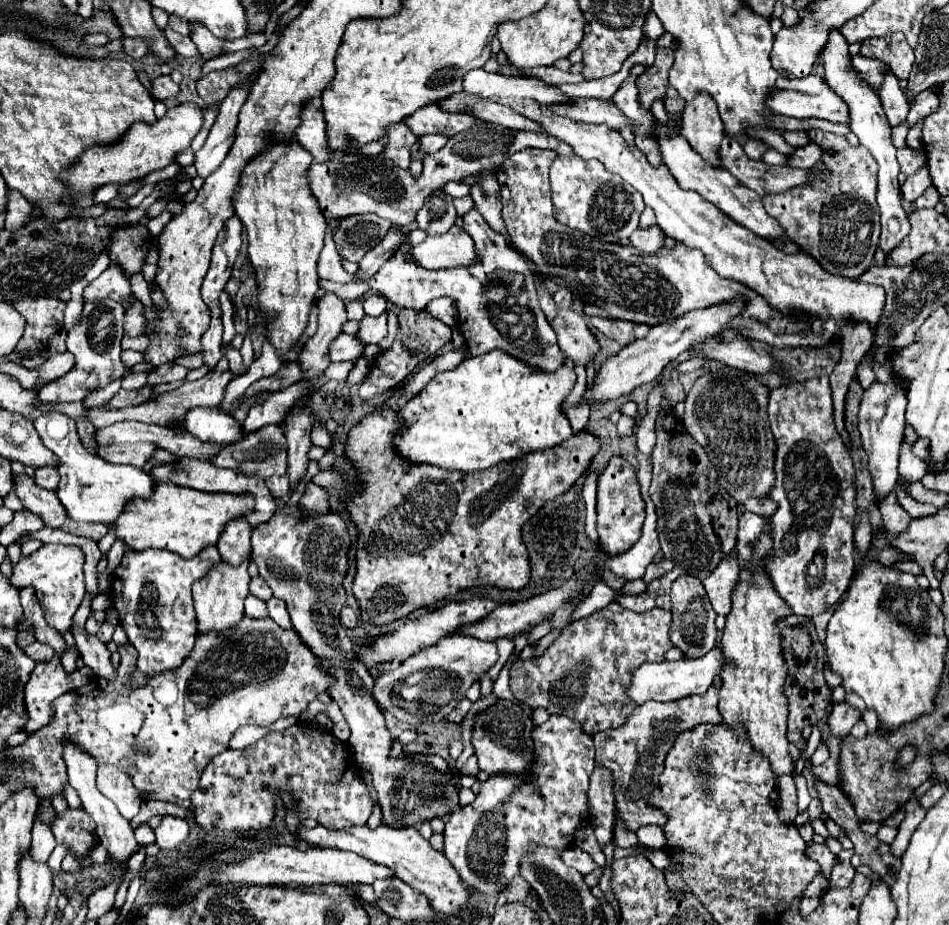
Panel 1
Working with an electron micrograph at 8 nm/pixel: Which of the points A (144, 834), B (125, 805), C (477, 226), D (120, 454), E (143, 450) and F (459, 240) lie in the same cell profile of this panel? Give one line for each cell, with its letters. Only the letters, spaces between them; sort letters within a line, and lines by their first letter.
A
B
C
D E
F

